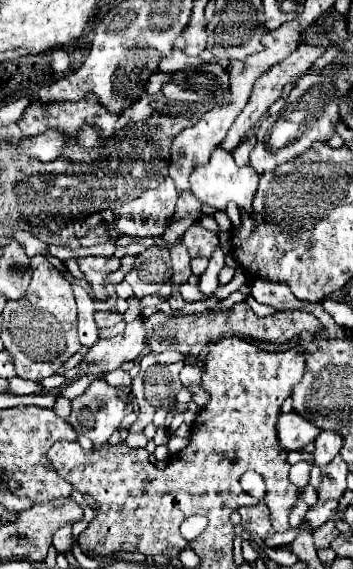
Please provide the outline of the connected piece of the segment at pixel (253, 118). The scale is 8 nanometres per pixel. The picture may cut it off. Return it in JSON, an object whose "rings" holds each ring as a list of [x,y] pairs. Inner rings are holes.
{"rings":[[[301,44],[301,46],[299,46],[295,52],[291,52],[283,62],[279,62],[279,64],[275,64],[271,70],[267,70],[267,72],[255,82],[255,88],[253,88],[253,94],[251,94],[247,106],[243,108],[243,112],[241,112],[241,114],[237,116],[237,120],[233,122],[231,130],[227,132],[227,140],[223,140],[221,148],[233,150],[233,148],[249,134],[249,130],[259,122],[259,118],[269,110],[269,106],[271,106],[275,100],[279,100],[279,96],[281,96],[281,92],[283,92],[283,86],[295,84],[303,74],[307,74],[307,70],[311,68],[311,64],[313,64],[323,52],[325,52],[323,46],[305,46],[305,44]]]}

